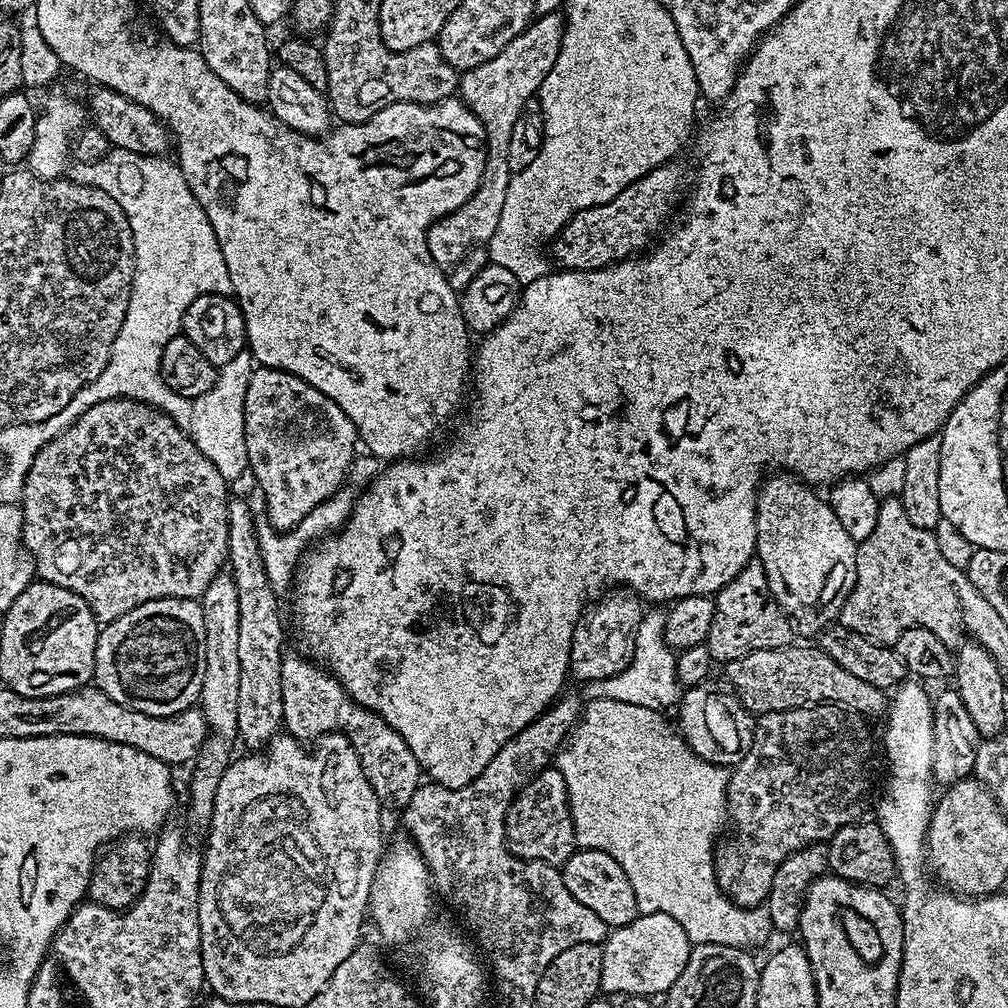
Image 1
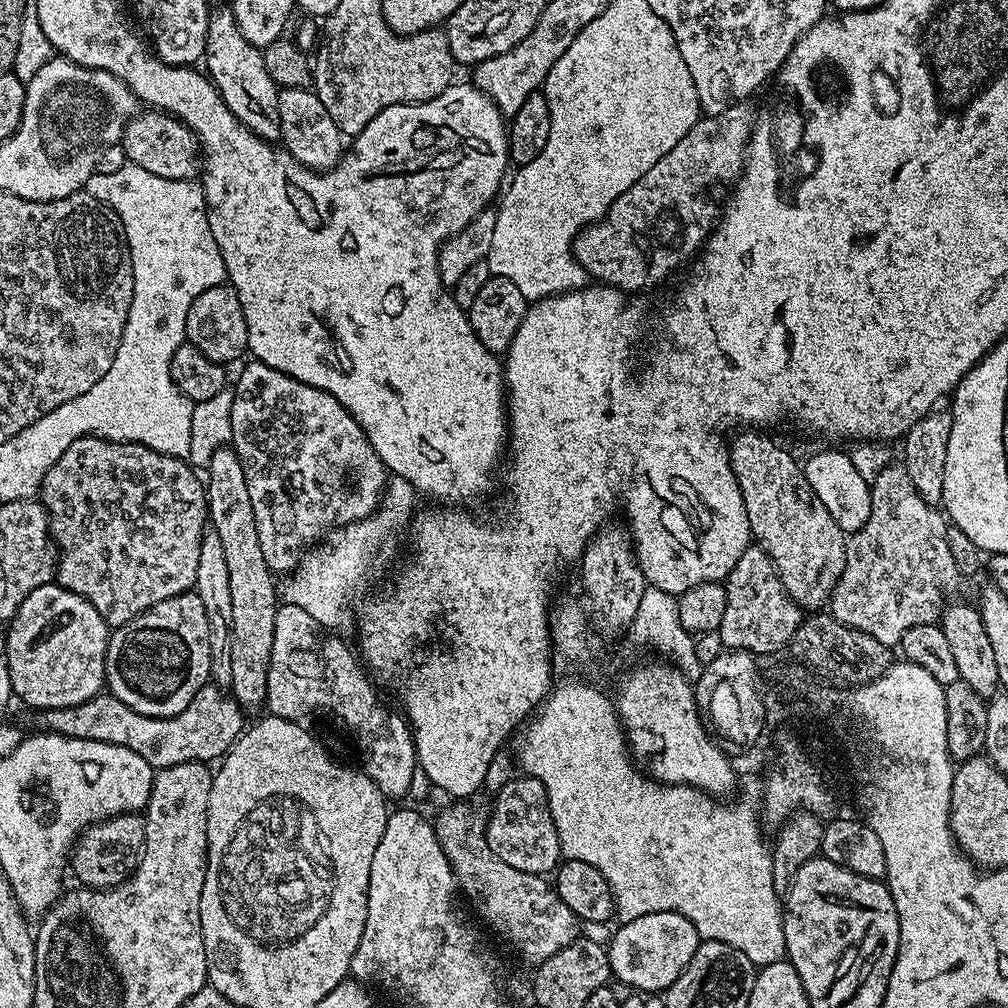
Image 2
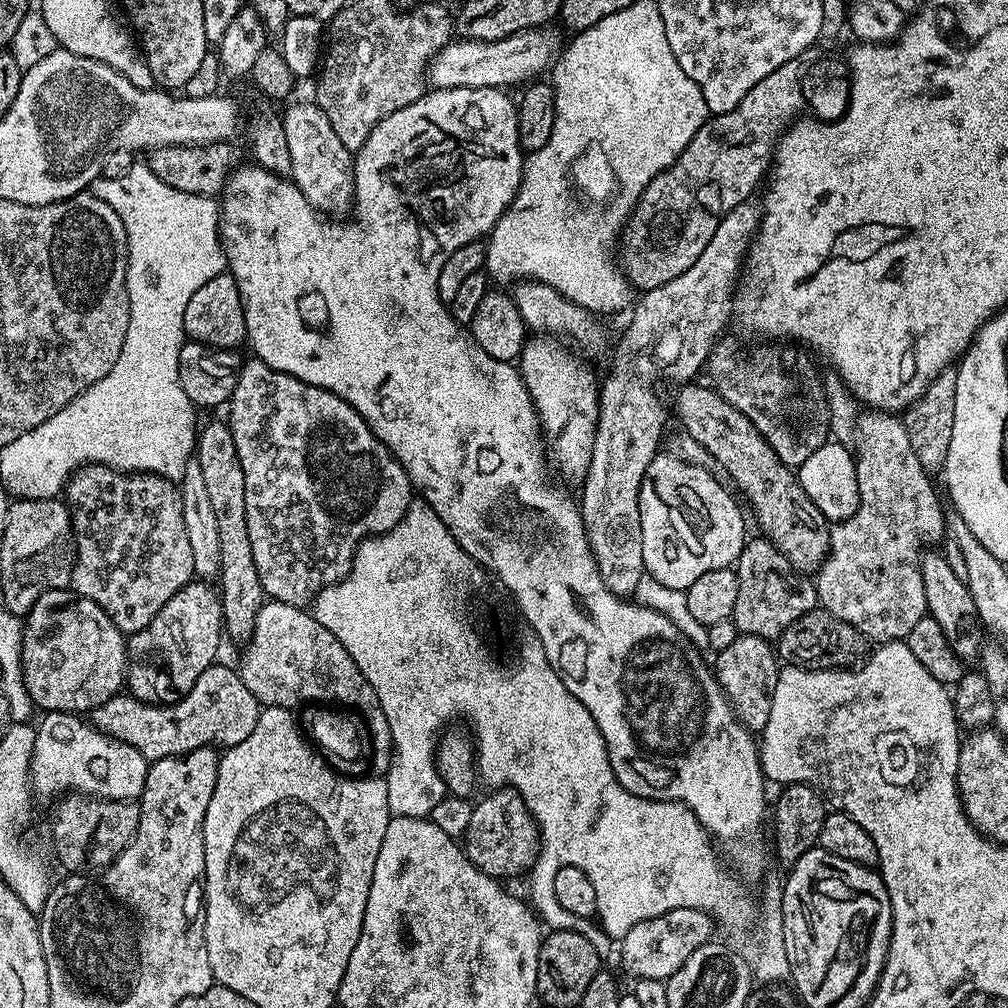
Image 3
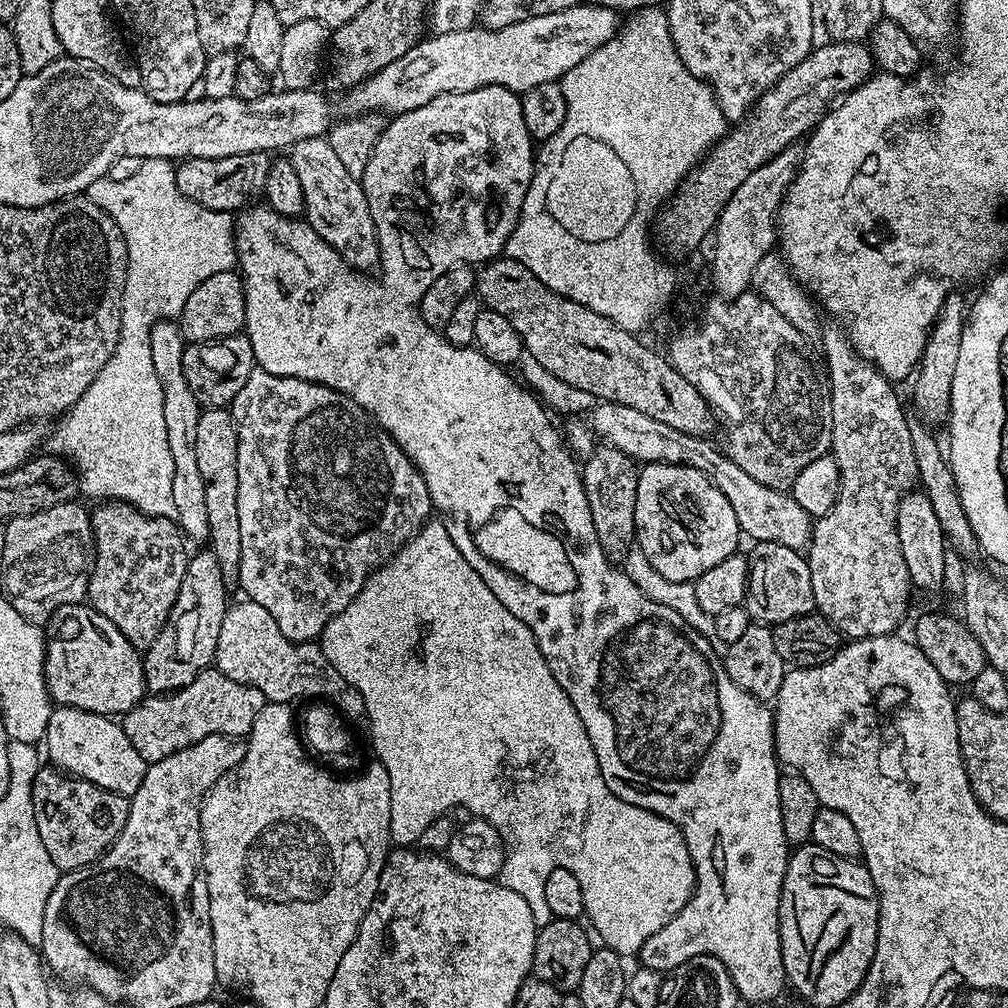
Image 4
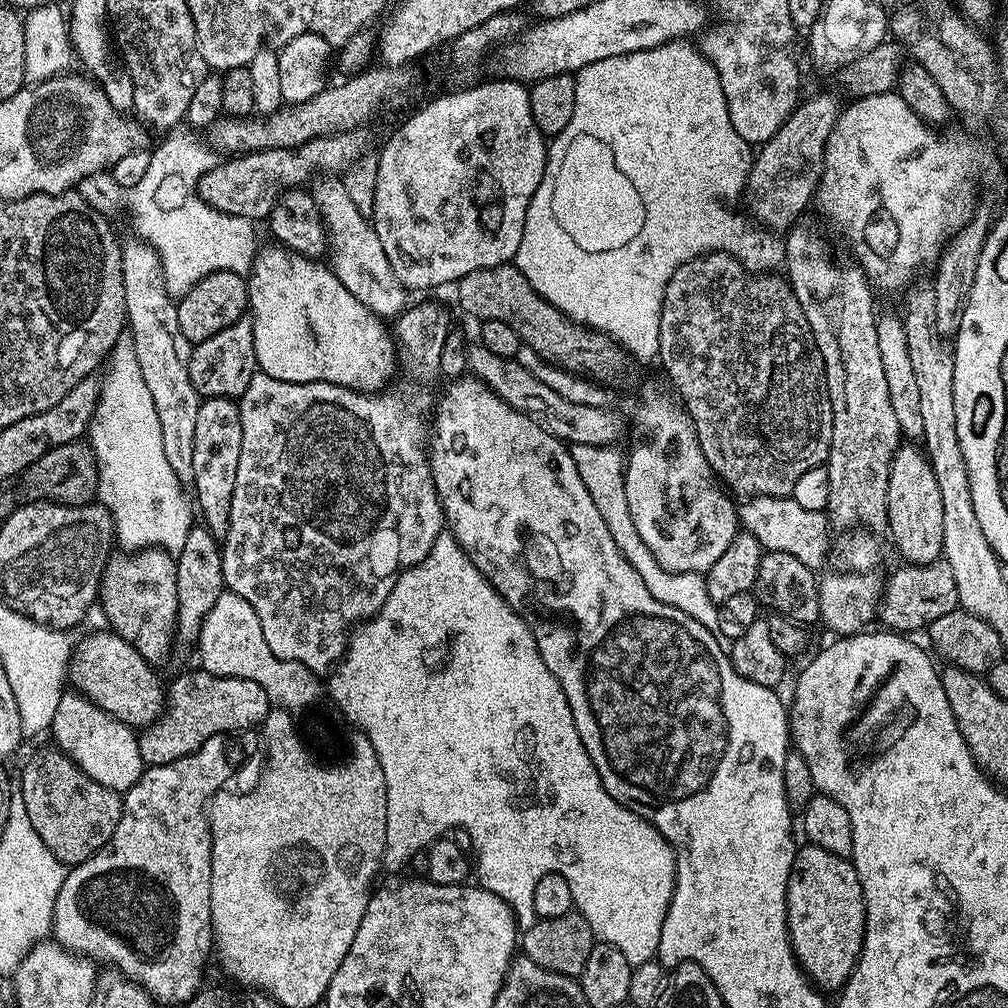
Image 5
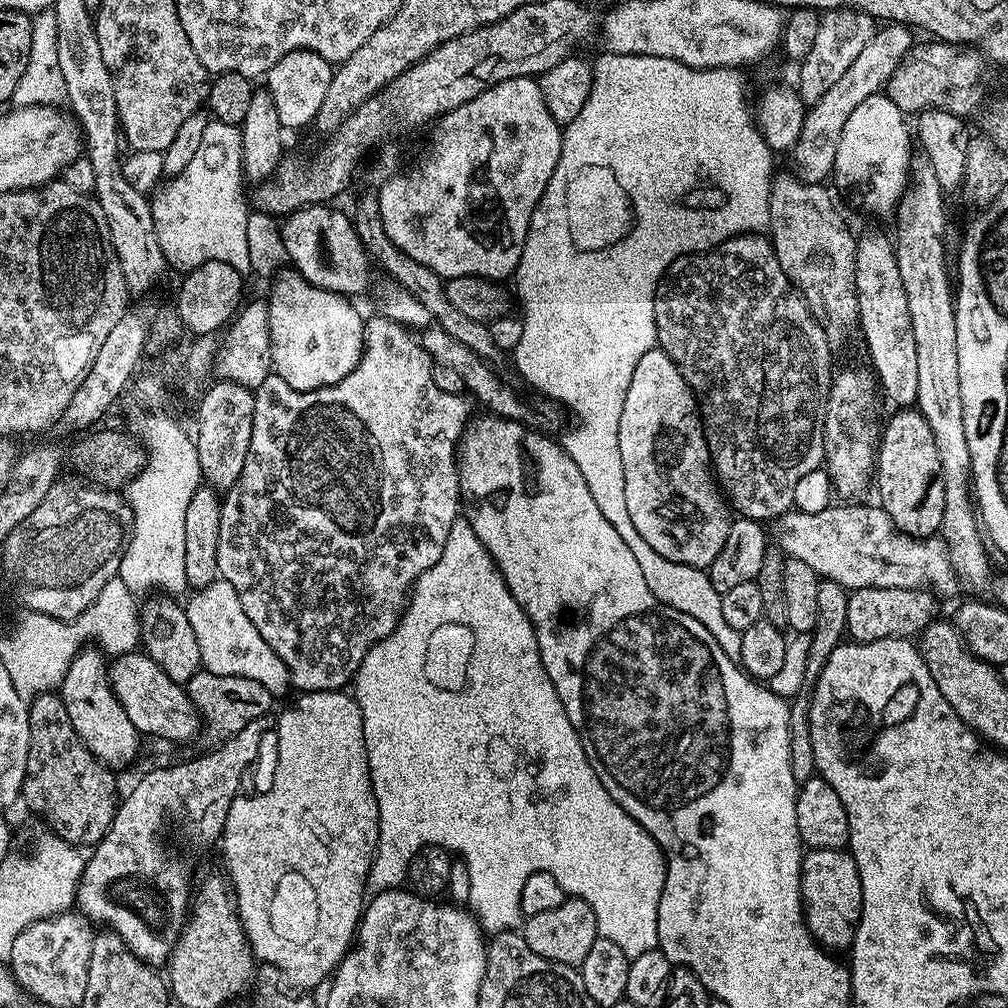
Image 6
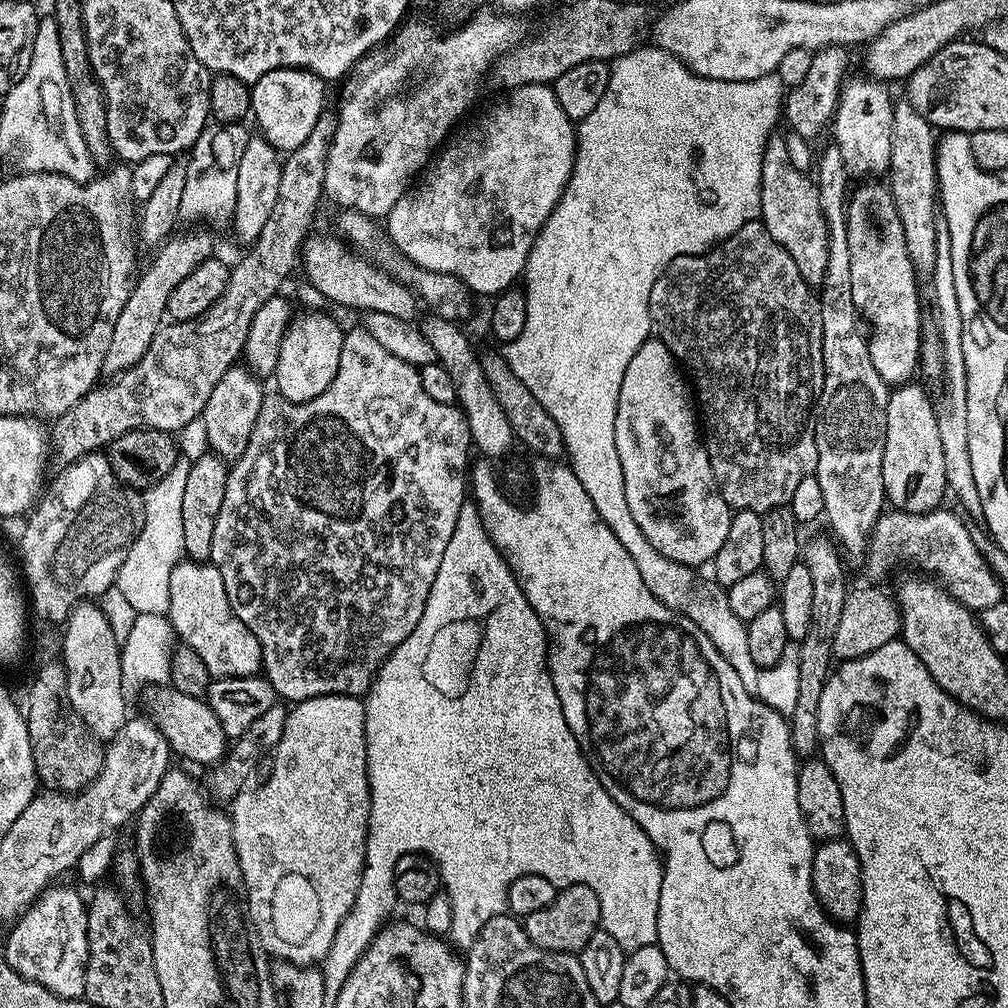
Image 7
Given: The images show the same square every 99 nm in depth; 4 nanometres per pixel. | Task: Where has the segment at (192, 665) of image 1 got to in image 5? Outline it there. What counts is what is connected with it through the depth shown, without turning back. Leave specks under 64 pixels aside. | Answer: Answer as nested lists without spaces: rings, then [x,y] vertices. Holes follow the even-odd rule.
[[[193,526],[186,534],[186,546],[175,557],[176,585],[178,586],[178,614],[176,615],[175,643],[195,645],[200,638],[202,622],[214,606],[214,602],[225,591],[222,574],[222,548],[203,526]]]

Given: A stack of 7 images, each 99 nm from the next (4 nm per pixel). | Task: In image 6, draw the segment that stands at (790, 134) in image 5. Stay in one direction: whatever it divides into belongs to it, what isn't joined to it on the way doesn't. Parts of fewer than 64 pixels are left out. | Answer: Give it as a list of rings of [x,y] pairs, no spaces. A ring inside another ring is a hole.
[[[888,22],[877,27],[874,38],[866,42],[858,58],[854,58],[850,70],[846,70],[846,74],[842,74],[842,78],[838,78],[838,82],[834,82],[834,86],[830,86],[830,90],[826,90],[826,94],[822,94],[822,98],[818,98],[818,102],[805,111],[802,134],[790,153],[790,159],[796,163],[795,175],[807,184],[824,184],[832,176],[834,154],[838,154],[838,138],[842,138],[846,118],[854,114],[854,106],[877,95],[887,85],[894,66],[898,66],[898,62],[902,62],[902,58],[912,49],[912,35],[913,29],[902,24]]]

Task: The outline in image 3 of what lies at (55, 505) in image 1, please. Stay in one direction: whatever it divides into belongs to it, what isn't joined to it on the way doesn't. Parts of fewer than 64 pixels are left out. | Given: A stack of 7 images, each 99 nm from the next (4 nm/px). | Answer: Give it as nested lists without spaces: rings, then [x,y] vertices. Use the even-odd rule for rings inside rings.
[[[89,464],[83,470],[75,473],[66,485],[66,503],[72,513],[72,530],[76,533],[76,565],[72,571],[71,591],[80,596],[90,598],[101,610],[116,623],[116,627],[125,634],[131,634],[150,626],[150,622],[182,590],[193,583],[196,571],[194,557],[190,550],[190,542],[186,538],[186,522],[182,520],[182,498],[179,487],[171,484],[169,477],[164,474],[150,472],[120,472],[117,468],[107,468],[105,464]]]

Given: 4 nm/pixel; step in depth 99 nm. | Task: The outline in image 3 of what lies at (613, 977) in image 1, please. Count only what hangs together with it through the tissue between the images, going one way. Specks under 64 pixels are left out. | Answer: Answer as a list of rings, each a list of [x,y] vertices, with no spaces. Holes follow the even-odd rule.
[[[679,908],[670,910],[658,918],[650,918],[646,922],[640,922],[619,941],[620,956],[624,959],[624,968],[632,975],[632,978],[641,980],[667,981],[669,976],[677,972],[698,950],[698,946],[709,943],[713,939],[712,928],[714,920],[709,913],[701,908]]]

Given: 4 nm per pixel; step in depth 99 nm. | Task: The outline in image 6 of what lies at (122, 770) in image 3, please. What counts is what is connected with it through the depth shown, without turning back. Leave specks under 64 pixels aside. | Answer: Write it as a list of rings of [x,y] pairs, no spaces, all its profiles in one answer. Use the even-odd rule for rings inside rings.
[[[85,646],[74,658],[65,678],[58,687],[58,695],[66,706],[66,714],[70,714],[70,722],[82,738],[86,750],[94,754],[113,770],[124,768],[136,756],[140,748],[141,733],[136,731],[134,722],[126,718],[126,710],[122,710],[122,702],[112,692],[112,683],[108,681],[110,664],[99,647]]]

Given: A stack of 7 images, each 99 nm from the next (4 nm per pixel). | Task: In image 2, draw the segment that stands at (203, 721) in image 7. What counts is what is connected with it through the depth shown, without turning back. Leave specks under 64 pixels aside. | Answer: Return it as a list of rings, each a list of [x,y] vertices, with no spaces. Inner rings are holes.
[[[56,582],[38,586],[38,590],[30,590],[30,594],[26,594],[22,606],[18,606],[7,628],[10,682],[13,693],[18,700],[20,696],[22,703],[29,704],[35,710],[43,710],[78,706],[78,702],[86,702],[101,695],[106,684],[104,671],[110,629],[102,614],[98,614],[98,610],[94,610],[94,606],[86,602],[86,598],[60,587]]]

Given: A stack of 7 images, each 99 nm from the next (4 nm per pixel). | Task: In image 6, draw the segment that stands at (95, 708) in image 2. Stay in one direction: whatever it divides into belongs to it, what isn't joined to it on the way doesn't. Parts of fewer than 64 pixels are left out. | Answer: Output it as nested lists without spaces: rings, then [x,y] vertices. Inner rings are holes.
[[[199,671],[190,678],[186,685],[188,697],[192,699],[192,704],[200,713],[203,731],[208,732],[212,742],[223,742],[230,739],[234,734],[241,732],[254,718],[262,718],[271,713],[274,698],[262,686],[262,682],[254,682],[250,678],[241,676],[223,676],[213,672]]]

